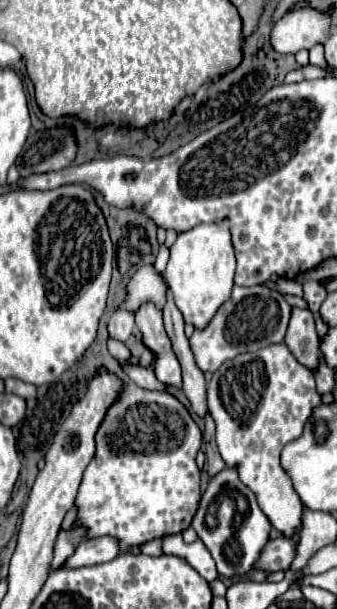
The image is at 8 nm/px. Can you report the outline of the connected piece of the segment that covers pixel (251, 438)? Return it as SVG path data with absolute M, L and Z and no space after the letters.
M285 343L257 353L241 353L213 373L207 385L207 401L215 421L217 447L227 467L235 469L239 479L255 493L261 511L283 537L297 535L303 527L303 503L289 475L281 469L279 455L289 441L301 435L313 407L321 405L313 371L297 363Z

